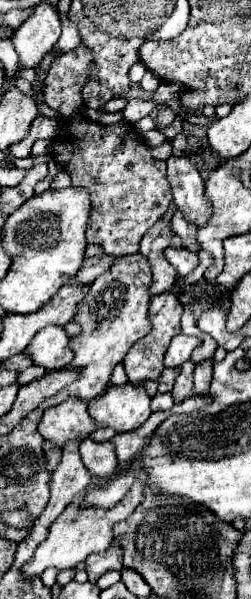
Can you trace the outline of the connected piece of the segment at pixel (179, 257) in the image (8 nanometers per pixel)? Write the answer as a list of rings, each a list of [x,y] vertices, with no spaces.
[[[167,248],[165,250],[165,258],[175,266],[175,270],[179,272],[179,276],[191,274],[197,268],[197,264],[199,264],[197,254],[195,252],[189,252],[189,250],[183,250],[183,248],[179,250],[179,254],[177,254],[177,250]]]

